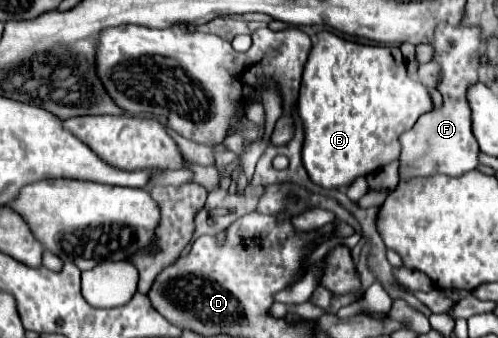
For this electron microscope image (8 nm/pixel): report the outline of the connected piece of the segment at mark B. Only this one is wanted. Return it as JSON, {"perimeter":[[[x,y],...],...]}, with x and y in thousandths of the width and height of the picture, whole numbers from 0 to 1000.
{"perimeter":[[[641,92],[600,269],[600,346],[612,370],[608,488],[624,536],[653,559],[697,553],[713,524],[801,470],[801,399],[865,317],[857,257],[813,216],[801,139],[725,133]]]}

